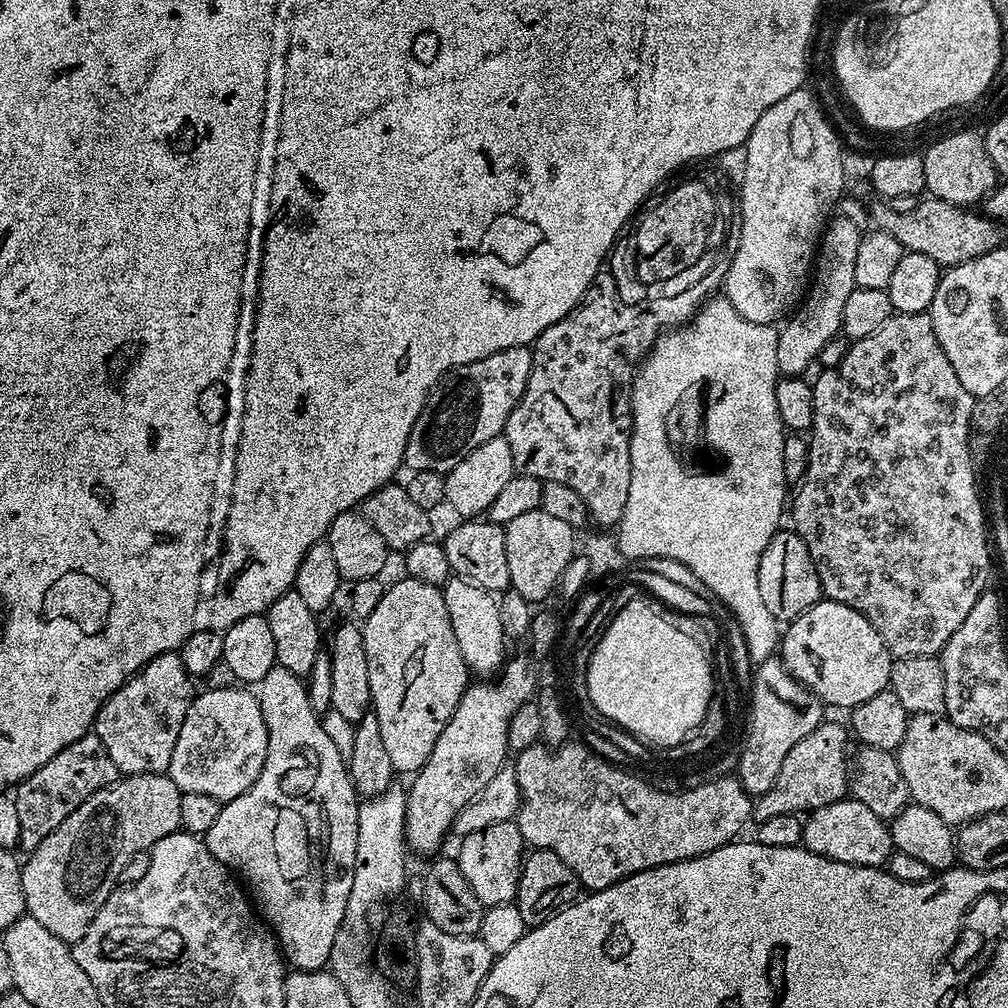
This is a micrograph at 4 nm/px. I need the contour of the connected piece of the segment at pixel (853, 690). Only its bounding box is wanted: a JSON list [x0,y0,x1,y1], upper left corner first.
[779,598,894,710]

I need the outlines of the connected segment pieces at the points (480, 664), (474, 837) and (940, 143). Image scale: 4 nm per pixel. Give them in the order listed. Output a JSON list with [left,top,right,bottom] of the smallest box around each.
[[442,578,506,678],[458,820,526,908],[922,132,998,206]]

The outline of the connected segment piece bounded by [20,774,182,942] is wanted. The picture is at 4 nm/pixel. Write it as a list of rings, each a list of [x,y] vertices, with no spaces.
[[[138,774],[137,776],[124,776],[111,784],[109,788],[98,790],[90,798],[86,798],[86,802],[82,802],[82,806],[78,806],[78,810],[74,810],[74,814],[70,814],[70,818],[66,818],[66,822],[62,822],[62,826],[50,833],[46,838],[42,838],[40,845],[32,852],[27,853],[26,859],[23,861],[20,873],[22,874],[22,894],[26,898],[27,915],[33,916],[38,923],[46,926],[46,930],[50,930],[50,934],[54,934],[54,938],[65,942],[75,942],[81,940],[86,934],[86,930],[90,930],[90,922],[98,914],[98,910],[102,910],[102,906],[106,902],[106,898],[110,898],[110,894],[117,887],[120,875],[124,872],[124,867],[135,858],[136,855],[147,853],[162,838],[166,838],[170,834],[181,831],[180,819],[182,818],[182,802],[180,801],[180,788],[177,786],[167,774]]]

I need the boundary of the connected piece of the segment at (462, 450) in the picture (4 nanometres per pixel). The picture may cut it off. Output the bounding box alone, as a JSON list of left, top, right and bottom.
[403,346,531,474]

